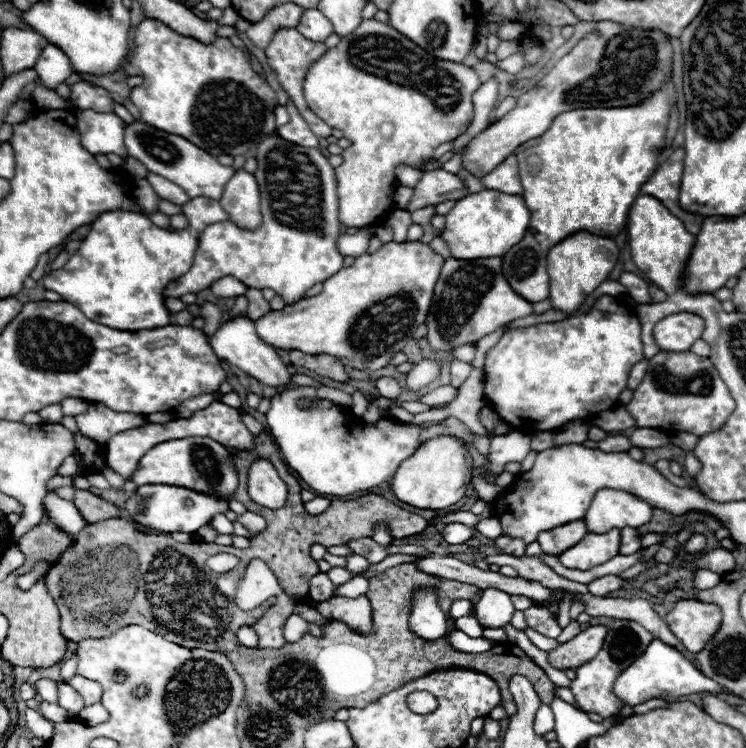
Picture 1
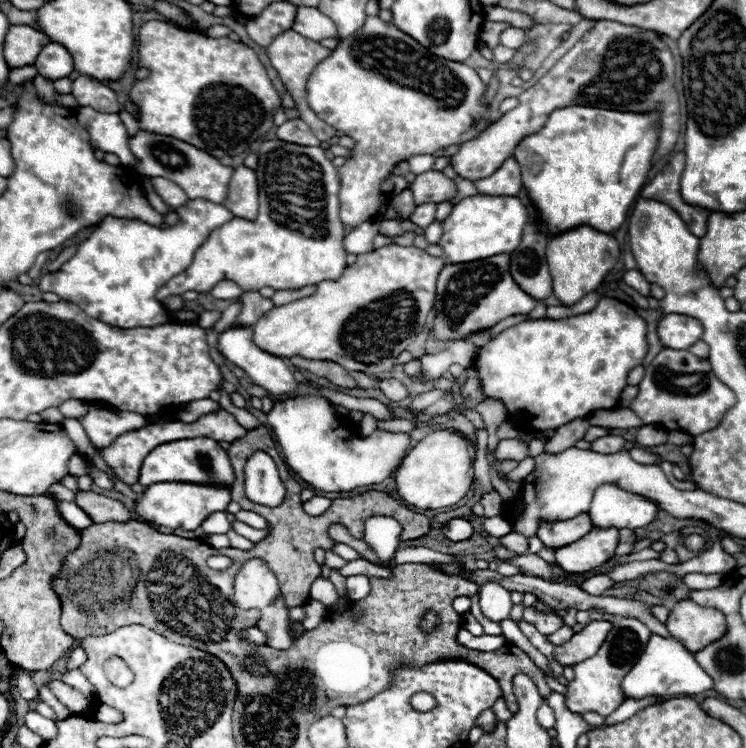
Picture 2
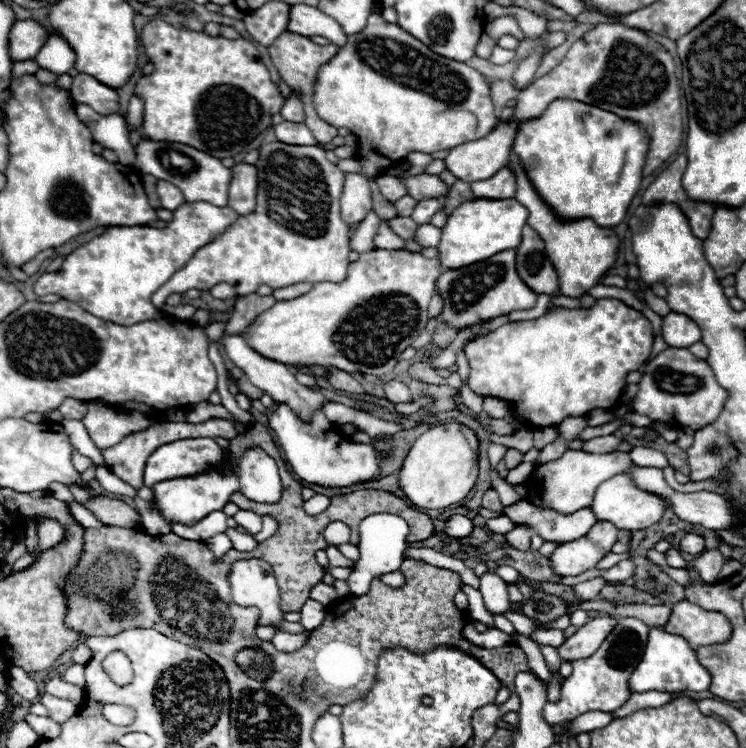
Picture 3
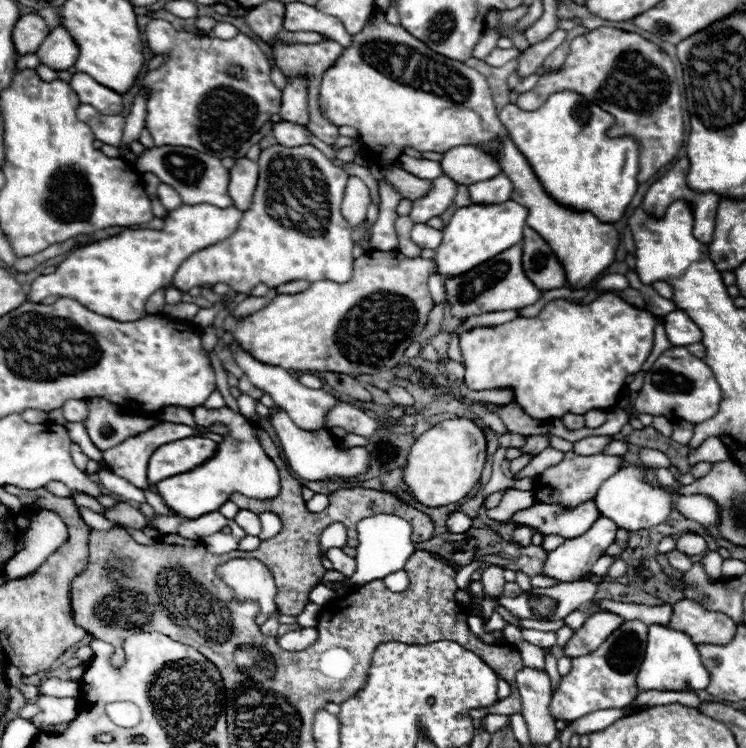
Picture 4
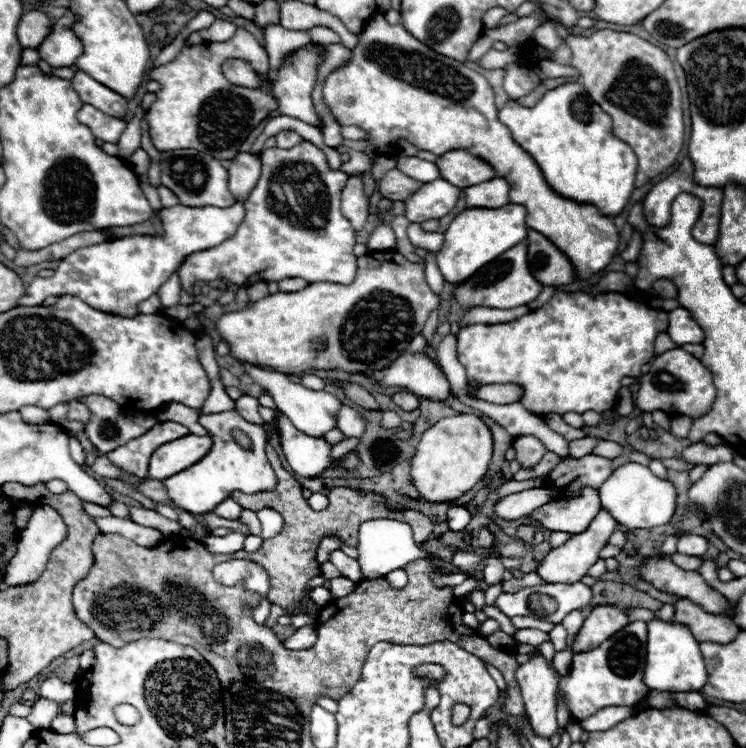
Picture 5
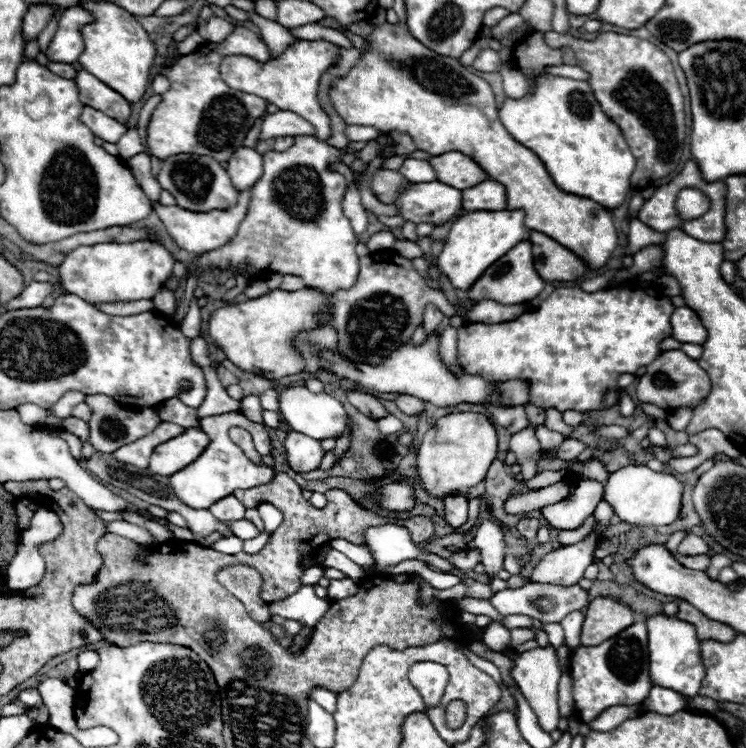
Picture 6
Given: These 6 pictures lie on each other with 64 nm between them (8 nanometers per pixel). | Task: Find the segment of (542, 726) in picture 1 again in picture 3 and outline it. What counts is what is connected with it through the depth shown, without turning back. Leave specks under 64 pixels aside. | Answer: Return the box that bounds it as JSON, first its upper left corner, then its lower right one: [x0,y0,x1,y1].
[542,616,650,726]

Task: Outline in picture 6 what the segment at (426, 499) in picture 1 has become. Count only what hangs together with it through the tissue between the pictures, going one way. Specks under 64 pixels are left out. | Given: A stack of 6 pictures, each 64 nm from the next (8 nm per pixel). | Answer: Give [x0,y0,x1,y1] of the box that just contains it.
[416,412,498,498]

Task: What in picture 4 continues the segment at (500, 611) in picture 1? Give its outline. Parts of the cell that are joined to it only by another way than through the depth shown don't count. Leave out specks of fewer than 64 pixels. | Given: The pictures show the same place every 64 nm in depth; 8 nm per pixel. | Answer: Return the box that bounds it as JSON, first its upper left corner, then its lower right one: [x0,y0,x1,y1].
[480,566,506,598]

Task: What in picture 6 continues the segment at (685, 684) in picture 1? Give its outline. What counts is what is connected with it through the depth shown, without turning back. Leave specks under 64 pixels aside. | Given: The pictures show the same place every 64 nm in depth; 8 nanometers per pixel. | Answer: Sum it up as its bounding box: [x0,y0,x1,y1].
[646,614,706,696]

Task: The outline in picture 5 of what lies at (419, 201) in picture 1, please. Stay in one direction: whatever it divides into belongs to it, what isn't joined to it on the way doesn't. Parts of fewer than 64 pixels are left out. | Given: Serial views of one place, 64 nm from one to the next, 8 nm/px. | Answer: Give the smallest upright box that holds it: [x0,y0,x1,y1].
[380,168,424,200]

